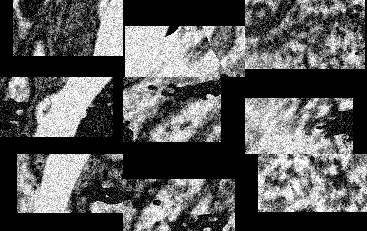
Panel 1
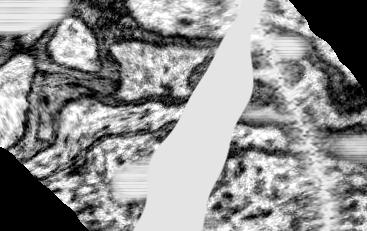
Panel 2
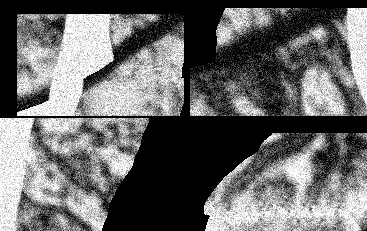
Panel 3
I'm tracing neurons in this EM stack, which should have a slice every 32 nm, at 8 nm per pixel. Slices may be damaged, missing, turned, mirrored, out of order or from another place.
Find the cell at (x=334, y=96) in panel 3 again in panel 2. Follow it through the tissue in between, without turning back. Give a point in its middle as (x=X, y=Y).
(x=71, y=44)

